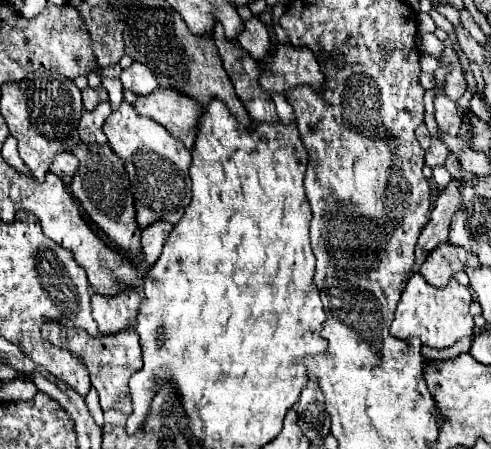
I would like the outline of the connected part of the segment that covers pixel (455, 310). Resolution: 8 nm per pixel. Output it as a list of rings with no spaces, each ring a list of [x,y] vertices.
[[[414,274],[404,290],[402,298],[396,306],[396,316],[390,326],[390,334],[396,338],[410,338],[416,336],[422,340],[424,346],[430,348],[448,348],[464,336],[474,336],[474,320],[468,312],[472,296],[466,286],[456,280],[450,280],[446,288],[432,288],[422,274]]]

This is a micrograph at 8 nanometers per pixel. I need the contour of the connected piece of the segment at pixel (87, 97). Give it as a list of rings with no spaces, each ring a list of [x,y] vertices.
[[[100,86],[100,88],[86,88],[82,90],[82,100],[84,100],[84,108],[94,108],[96,104],[108,100],[108,92]]]

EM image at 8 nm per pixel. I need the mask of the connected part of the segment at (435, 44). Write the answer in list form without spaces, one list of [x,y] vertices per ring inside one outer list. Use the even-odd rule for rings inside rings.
[[[427,33],[421,36],[421,44],[419,49],[423,53],[433,55],[434,57],[441,57],[445,46],[434,33]]]

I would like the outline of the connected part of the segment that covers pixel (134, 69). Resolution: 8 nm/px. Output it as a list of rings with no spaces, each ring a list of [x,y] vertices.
[[[132,62],[132,66],[124,68],[120,74],[120,80],[122,80],[124,88],[128,88],[136,94],[150,94],[158,86],[150,68],[140,62]]]

